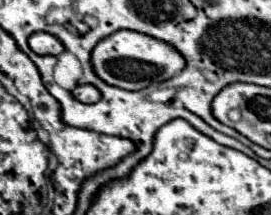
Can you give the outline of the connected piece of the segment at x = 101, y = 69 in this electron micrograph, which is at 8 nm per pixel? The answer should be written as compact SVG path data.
M121 29L97 43L91 53L91 63L95 73L103 81L129 91L139 91L149 85L163 83L181 73L187 65L185 57L181 57L181 53L177 53L177 49L173 49L173 45L169 45L167 41L157 41L155 37L129 29Z

